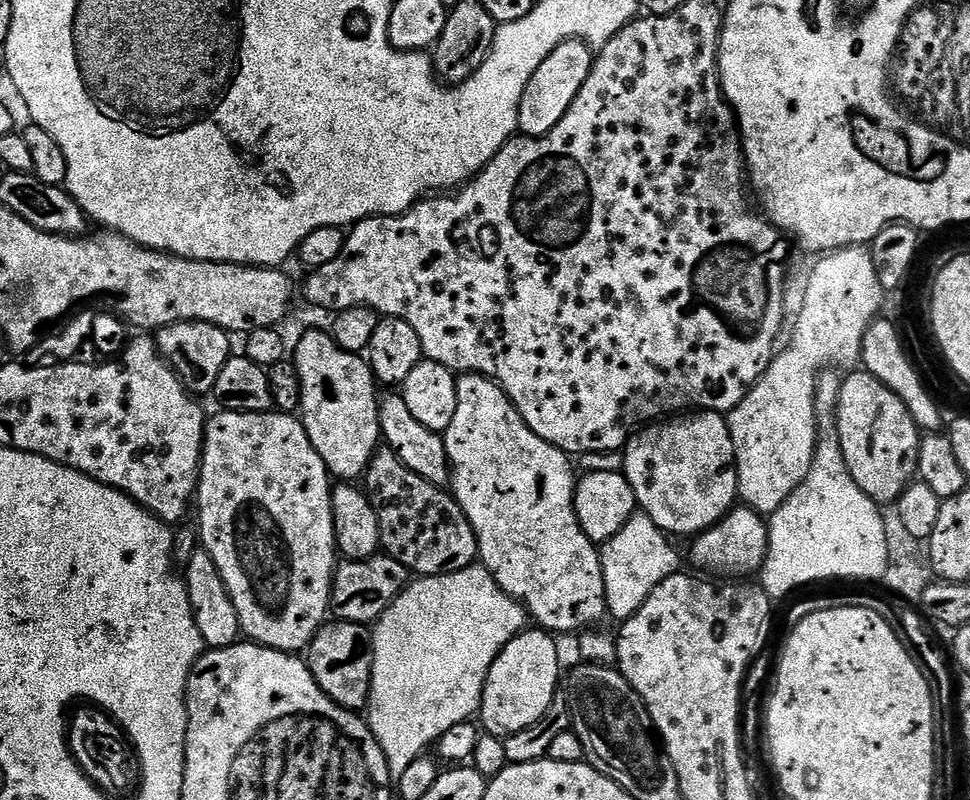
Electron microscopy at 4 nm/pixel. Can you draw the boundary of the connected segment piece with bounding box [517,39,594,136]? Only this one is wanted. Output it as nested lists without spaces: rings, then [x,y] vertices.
[[[567,40],[554,49],[550,58],[546,58],[546,62],[538,66],[538,70],[534,70],[534,78],[530,78],[526,91],[522,93],[522,102],[518,106],[517,122],[523,135],[544,136],[554,130],[558,122],[562,122],[566,110],[570,110],[574,98],[578,98],[578,90],[582,90],[590,74],[593,59],[593,49],[583,40]]]

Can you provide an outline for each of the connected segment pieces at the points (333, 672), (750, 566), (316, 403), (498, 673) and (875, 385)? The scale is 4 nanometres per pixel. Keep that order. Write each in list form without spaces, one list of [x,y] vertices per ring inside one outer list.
[[[338,619],[326,622],[316,631],[316,637],[308,643],[306,663],[318,686],[334,703],[349,710],[367,709],[368,695],[372,689],[372,633],[365,625]]]
[[[747,506],[733,507],[728,515],[724,516],[712,528],[707,528],[691,541],[692,560],[698,567],[708,567],[717,572],[720,578],[752,578],[764,567],[764,560],[768,557],[768,525],[765,517]]]
[[[327,331],[308,332],[296,344],[294,363],[302,386],[299,415],[304,422],[304,429],[329,473],[340,482],[356,482],[368,470],[372,455],[381,443],[380,419],[378,410],[380,400],[376,396],[378,381],[372,375],[372,369],[363,355],[347,352],[339,348]]]
[[[532,626],[527,630],[519,632],[514,639],[506,642],[506,646],[494,658],[490,670],[486,674],[486,682],[480,699],[480,711],[478,720],[484,723],[483,731],[490,736],[503,738],[510,734],[518,734],[518,730],[526,730],[526,726],[534,726],[546,710],[554,702],[558,694],[559,686],[562,684],[562,672],[560,676],[560,648],[556,645],[557,637],[547,630]]]
[[[867,370],[859,371],[853,376],[845,375],[838,398],[836,429],[846,466],[854,482],[858,482],[860,489],[876,504],[887,506],[899,500],[909,484],[917,479],[922,432],[894,390],[890,390]]]

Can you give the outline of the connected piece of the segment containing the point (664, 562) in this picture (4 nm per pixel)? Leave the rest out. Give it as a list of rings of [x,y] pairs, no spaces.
[[[636,512],[614,538],[601,545],[607,608],[616,621],[623,622],[632,617],[662,581],[679,573],[680,556],[667,540],[667,535],[648,515]]]

